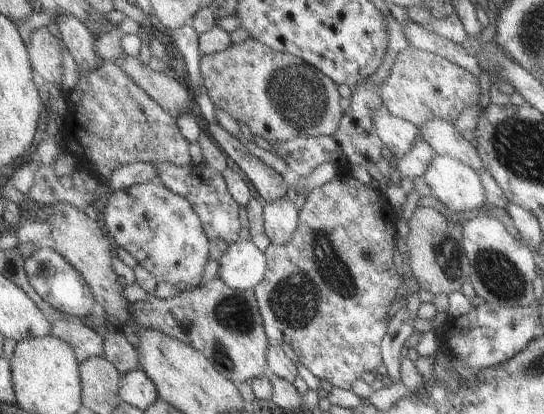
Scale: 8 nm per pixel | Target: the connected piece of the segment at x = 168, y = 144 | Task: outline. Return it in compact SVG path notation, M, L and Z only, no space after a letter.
M104 61L98 68L81 72L65 96L68 108L56 125L61 152L69 152L74 156L79 168L86 168L93 175L99 175L99 182L107 181L115 169L131 162L169 162L176 166L192 163L189 142L181 135L176 119L149 97L114 61Z

